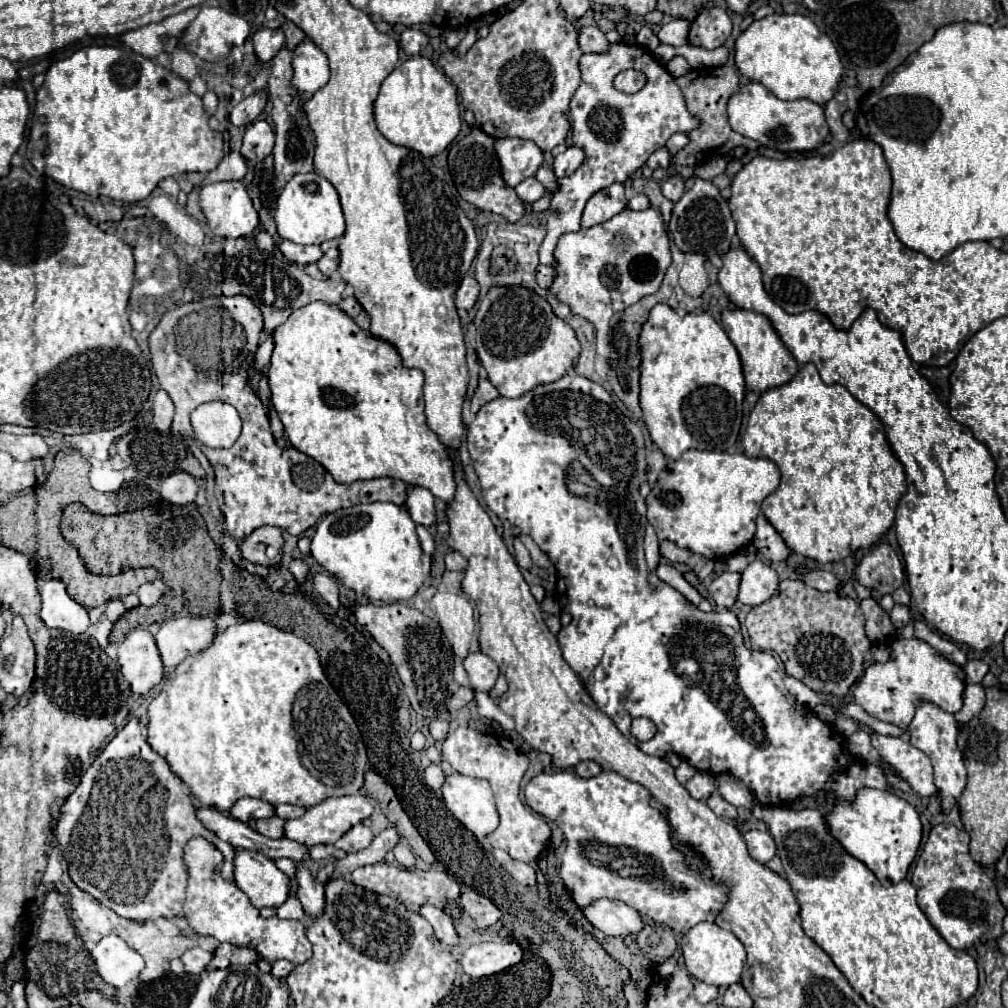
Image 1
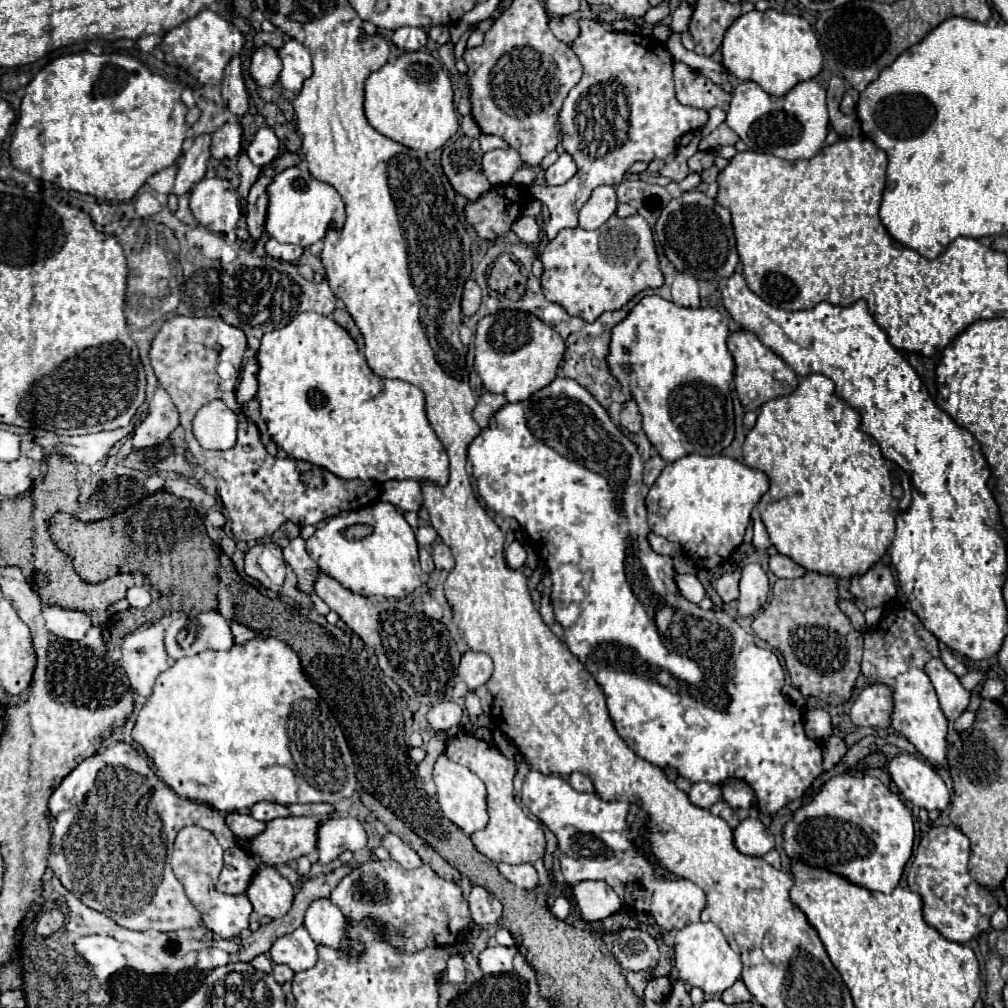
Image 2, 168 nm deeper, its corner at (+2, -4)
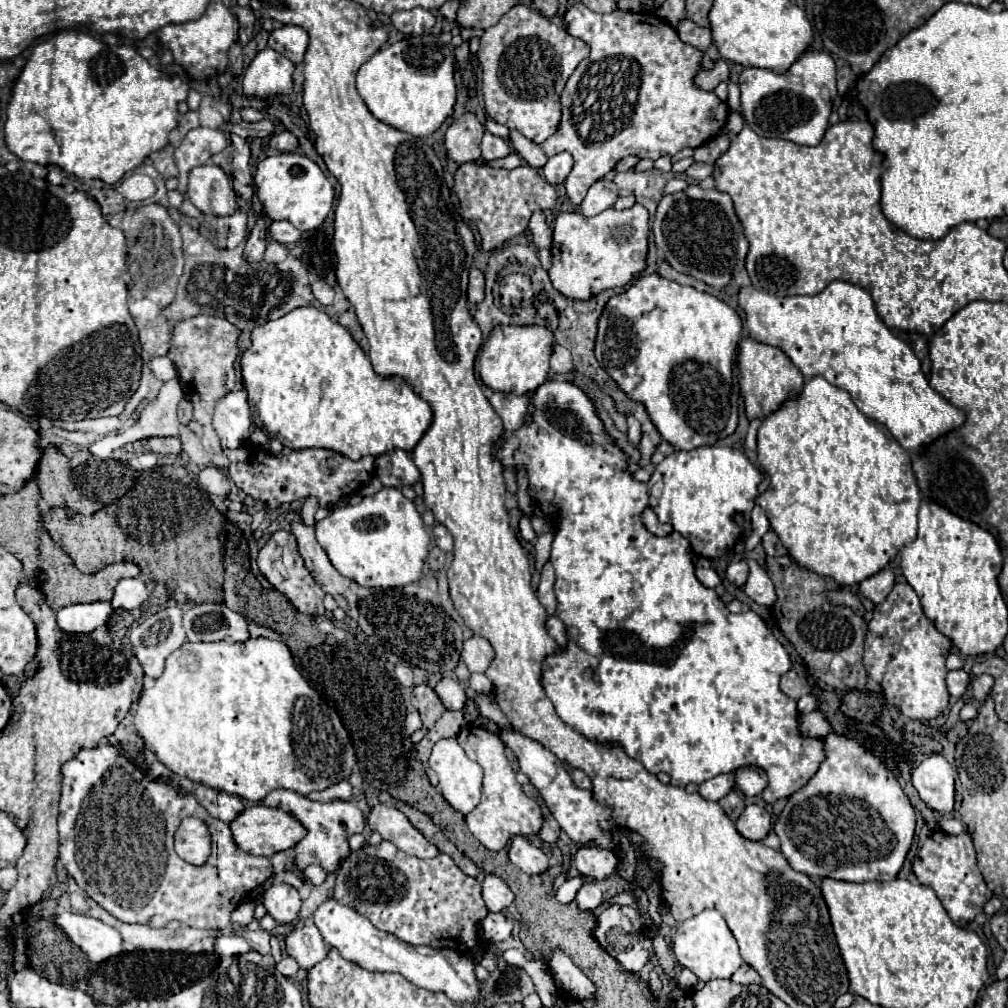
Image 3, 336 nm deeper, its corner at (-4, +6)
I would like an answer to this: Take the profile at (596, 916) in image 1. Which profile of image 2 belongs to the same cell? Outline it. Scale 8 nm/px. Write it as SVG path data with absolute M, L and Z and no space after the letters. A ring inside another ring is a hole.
M580 881L572 889L584 921L602 921L622 909L620 897L604 881Z

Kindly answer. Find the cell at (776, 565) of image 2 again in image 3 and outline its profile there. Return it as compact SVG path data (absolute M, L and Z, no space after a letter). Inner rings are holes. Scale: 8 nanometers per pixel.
M768 531L762 537L762 545L766 549L766 555L770 555L770 557L784 557L784 555L788 555L786 547L782 547L782 543L780 543L780 539L778 539L778 535L774 531Z

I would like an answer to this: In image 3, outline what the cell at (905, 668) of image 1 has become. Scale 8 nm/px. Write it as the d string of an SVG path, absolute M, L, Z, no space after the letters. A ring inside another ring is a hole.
M958 669L958 671L948 671L946 675L946 685L948 685L948 693L952 697L962 697L970 685L970 675L964 671L964 669Z

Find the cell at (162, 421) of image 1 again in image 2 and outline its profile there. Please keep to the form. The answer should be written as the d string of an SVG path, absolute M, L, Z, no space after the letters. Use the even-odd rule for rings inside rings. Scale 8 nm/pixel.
M158 387L150 401L146 419L136 427L132 435L132 445L134 449L146 449L146 447L160 445L168 439L168 435L176 427L178 427L178 411L170 395L162 387Z

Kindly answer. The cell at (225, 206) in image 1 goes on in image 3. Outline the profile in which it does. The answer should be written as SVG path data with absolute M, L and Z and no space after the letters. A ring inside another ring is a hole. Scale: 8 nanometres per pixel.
M200 165L190 171L188 199L204 215L232 215L238 209L230 177L218 165Z

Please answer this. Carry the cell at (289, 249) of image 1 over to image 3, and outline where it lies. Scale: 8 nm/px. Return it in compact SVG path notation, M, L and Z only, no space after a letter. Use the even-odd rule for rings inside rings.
M274 221L268 227L268 233L274 241L278 241L282 245L290 245L290 243L296 243L300 239L300 231L288 221Z

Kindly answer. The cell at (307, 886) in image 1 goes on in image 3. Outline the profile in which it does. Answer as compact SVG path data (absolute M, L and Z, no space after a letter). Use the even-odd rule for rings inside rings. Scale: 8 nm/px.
M326 899L320 909L314 913L314 923L320 929L324 941L336 947L344 959L360 965L368 971L392 971L400 973L408 981L428 991L440 991L454 1003L476 1001L478 979L474 977L474 961L466 959L454 949L432 949L432 947L414 947L394 935L376 929L366 917L356 913L352 907L338 903L336 899Z

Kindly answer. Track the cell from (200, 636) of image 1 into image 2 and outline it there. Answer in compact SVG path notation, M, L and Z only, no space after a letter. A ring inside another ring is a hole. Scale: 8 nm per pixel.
M206 611L196 617L178 617L166 627L166 651L178 661L198 651L228 651L234 645L230 623L218 611Z

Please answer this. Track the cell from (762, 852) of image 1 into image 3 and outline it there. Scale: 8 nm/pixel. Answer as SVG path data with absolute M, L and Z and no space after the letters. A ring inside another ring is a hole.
M748 805L736 821L736 829L750 841L762 841L772 829L772 815L760 805Z

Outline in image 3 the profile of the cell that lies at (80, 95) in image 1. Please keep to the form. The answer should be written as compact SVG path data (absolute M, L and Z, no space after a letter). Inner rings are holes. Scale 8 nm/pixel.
M60 31L54 37L50 37L48 41L42 41L40 45L34 47L32 57L28 59L28 63L24 65L22 73L18 75L18 79L14 83L12 99L10 99L10 105L8 105L8 111L6 111L8 119L6 119L6 125L4 125L6 145L20 161L32 161L32 163L38 163L38 165L44 165L44 167L46 165L58 165L66 173L76 175L80 179L100 179L100 181L104 181L108 185L116 185L128 171L134 171L136 167L140 167L150 153L162 151L168 145L168 133L178 127L178 101L186 101L188 89L190 89L190 85L186 81L182 81L178 75L168 75L168 73L152 67L130 45L108 47L102 41L96 41L94 37L90 37L88 33L82 33L82 31Z

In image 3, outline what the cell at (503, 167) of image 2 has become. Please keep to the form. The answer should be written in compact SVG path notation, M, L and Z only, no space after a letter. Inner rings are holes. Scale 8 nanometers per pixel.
M486 133L482 137L482 143L480 143L480 149L482 149L482 157L486 161L494 161L494 159L502 159L510 153L510 145L506 139L502 137L496 137L492 133Z

